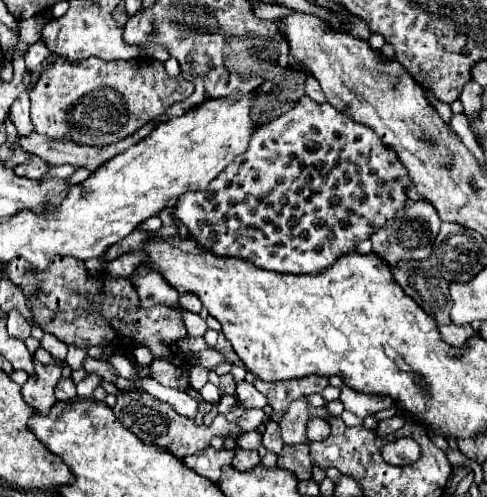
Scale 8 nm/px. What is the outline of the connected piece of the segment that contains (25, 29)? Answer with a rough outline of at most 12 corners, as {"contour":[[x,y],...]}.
{"contour":[[46,16],[22,20],[16,48],[26,46],[40,40],[38,32]]}

